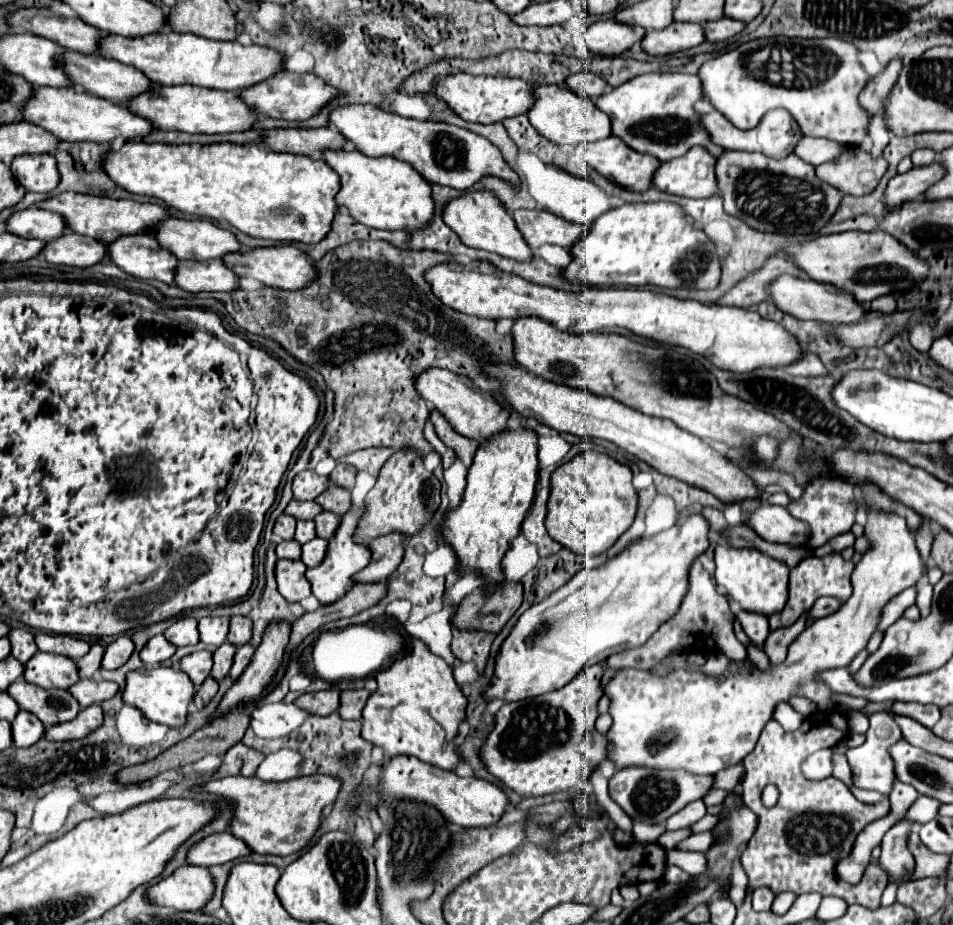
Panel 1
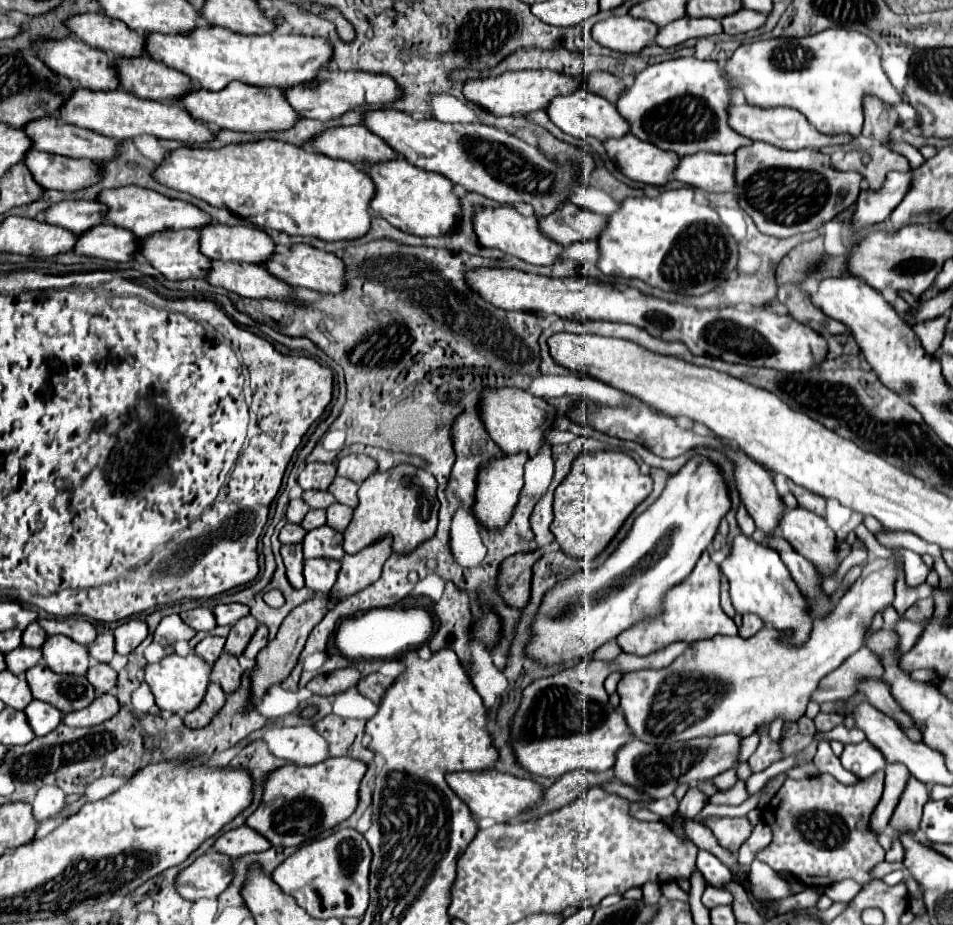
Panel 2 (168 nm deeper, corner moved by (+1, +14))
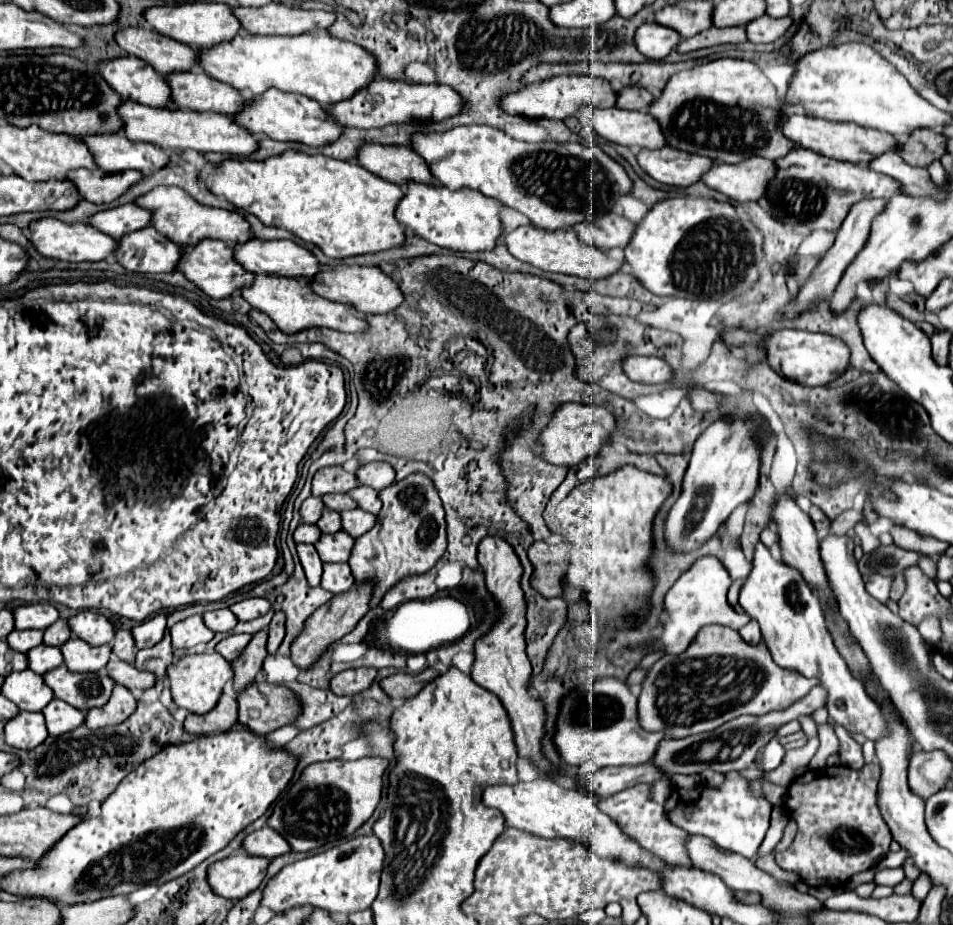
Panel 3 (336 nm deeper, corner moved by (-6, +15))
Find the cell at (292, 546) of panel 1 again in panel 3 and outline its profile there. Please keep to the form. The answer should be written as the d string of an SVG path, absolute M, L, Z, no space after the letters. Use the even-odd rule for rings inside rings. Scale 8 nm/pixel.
M301 523L297 529L295 529L295 541L297 543L317 543L321 537L321 531L317 525L307 525L307 523Z

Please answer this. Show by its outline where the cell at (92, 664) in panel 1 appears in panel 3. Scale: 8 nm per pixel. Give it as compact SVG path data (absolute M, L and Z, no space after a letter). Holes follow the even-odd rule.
M121 629L121 631L115 633L113 653L115 653L119 659L123 659L123 661L129 661L129 663L135 661L137 649L135 649L135 639L133 639L133 635L131 635L129 629Z

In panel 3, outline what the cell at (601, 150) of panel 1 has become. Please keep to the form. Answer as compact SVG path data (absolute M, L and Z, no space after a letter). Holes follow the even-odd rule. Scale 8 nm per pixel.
M641 149L637 155L639 165L659 183L673 187L689 187L701 181L703 173L713 165L709 157L683 153L679 149Z

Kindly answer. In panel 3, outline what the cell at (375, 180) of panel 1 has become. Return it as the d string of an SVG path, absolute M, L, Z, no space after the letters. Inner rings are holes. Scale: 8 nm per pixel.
M407 185L405 197L401 199L395 217L405 227L415 231L429 243L439 247L461 251L461 253L479 253L491 251L499 237L503 235L503 219L501 219L501 203L495 199L487 199L477 191L461 189L449 191L441 185Z

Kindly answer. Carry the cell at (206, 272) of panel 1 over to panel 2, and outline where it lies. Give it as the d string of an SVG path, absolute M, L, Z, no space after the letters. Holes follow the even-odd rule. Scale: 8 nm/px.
M216 262L206 278L212 286L222 286L244 298L288 298L290 286L272 278L262 266L240 262Z

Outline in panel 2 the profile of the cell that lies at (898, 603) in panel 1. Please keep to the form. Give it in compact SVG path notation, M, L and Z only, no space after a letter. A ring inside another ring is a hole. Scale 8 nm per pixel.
M902 550L902 556L904 556L904 570L906 570L906 582L908 586L918 586L926 580L928 576L928 566L924 564L922 556L912 552L912 550Z

